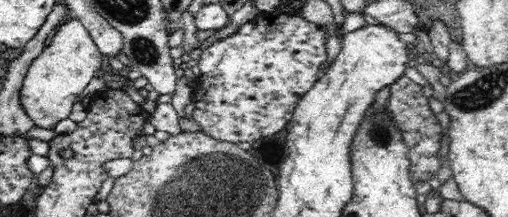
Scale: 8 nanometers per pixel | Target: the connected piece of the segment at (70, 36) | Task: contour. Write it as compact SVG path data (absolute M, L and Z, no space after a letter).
M76 18L64 21L57 27L55 36L49 40L43 52L29 66L20 90L20 103L33 120L34 126L45 129L54 129L59 120L67 118L72 106L75 104L75 98L83 92L83 89L91 82L93 76L100 75L103 56L100 49L87 29L82 25L80 20Z

